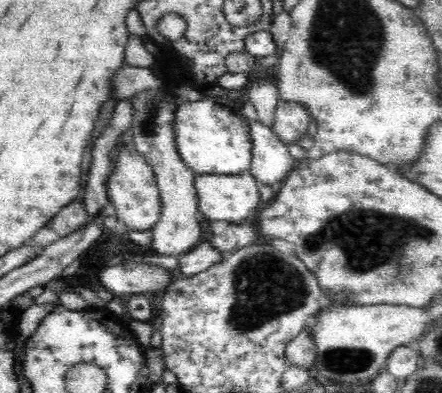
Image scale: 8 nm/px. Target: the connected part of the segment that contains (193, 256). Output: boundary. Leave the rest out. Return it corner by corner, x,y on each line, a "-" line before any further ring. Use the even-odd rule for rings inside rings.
209,241
198,243
192,250
186,254
178,255
178,272
184,278
190,278
198,272
210,268
213,264
218,264
226,254
216,250

